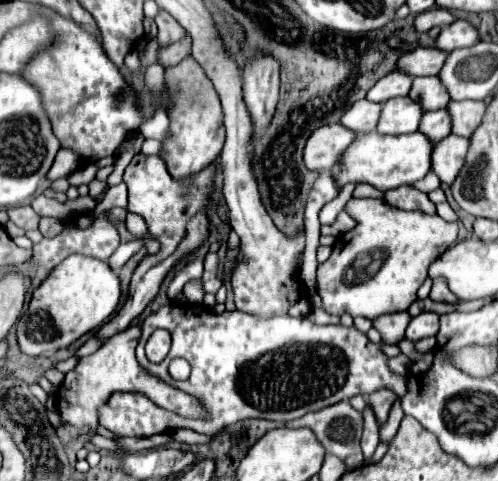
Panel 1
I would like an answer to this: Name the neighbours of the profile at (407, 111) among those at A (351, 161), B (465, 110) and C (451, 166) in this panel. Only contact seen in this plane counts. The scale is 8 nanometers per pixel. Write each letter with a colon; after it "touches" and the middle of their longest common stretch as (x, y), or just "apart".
A: touches (396, 134)
B: apart
C: apart

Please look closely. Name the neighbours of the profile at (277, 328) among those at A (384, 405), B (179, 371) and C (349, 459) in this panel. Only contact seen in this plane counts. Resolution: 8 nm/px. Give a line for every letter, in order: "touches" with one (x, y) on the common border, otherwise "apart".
A: touches (392, 405)
B: touches (174, 377)
C: touches (315, 410)

